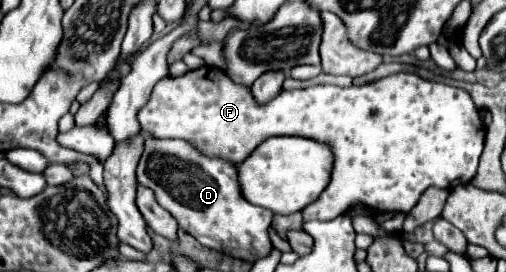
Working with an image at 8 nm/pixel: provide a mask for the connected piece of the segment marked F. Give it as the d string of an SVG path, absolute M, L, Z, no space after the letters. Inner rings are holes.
M201 66L177 78L161 78L137 118L143 134L155 138L181 138L201 154L233 164L245 160L253 148L271 136L305 136L327 144L333 152L331 180L323 194L311 206L303 208L305 222L333 220L345 214L355 202L363 202L375 212L395 210L407 214L429 186L451 190L471 182L485 140L481 114L465 90L441 82L427 82L415 74L391 74L383 80L349 88L311 86L305 90L281 90L273 100L259 104L245 84L235 84L215 66Z

